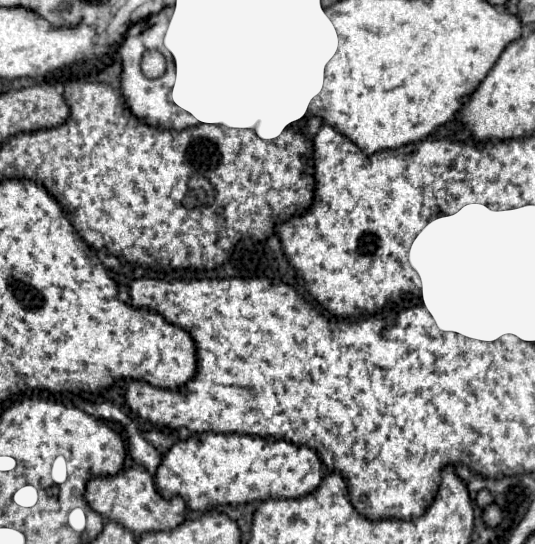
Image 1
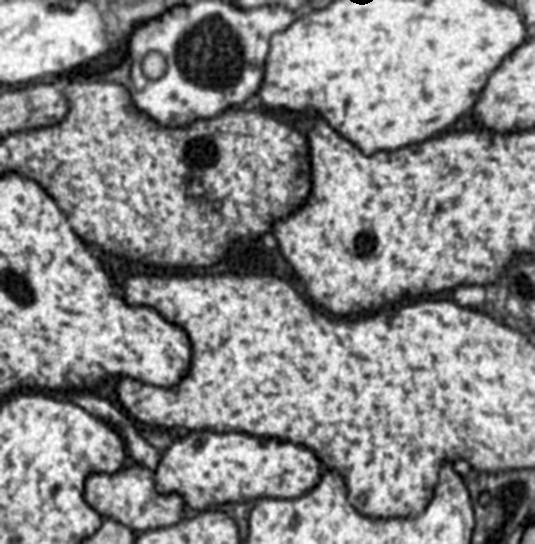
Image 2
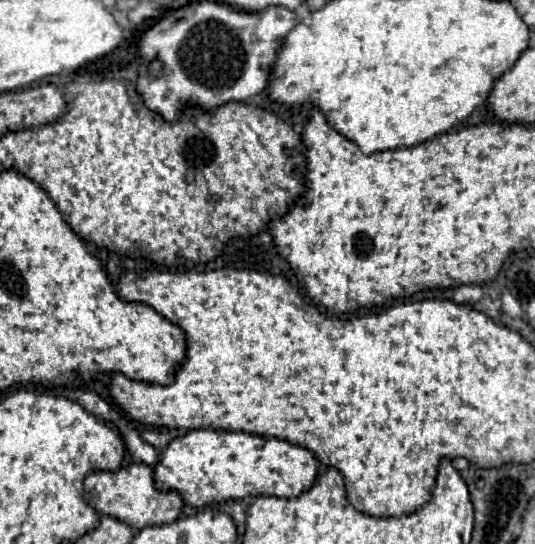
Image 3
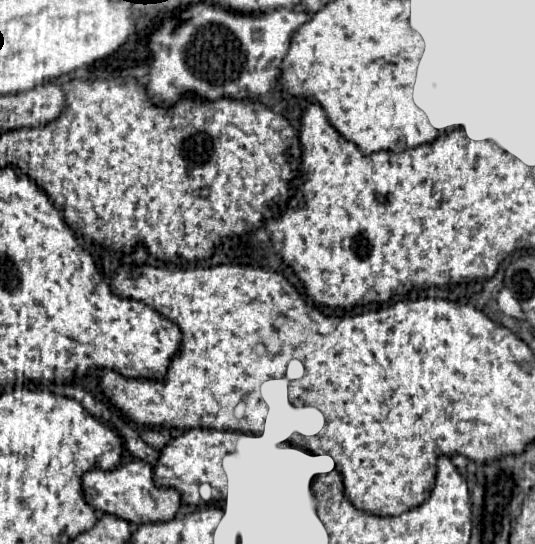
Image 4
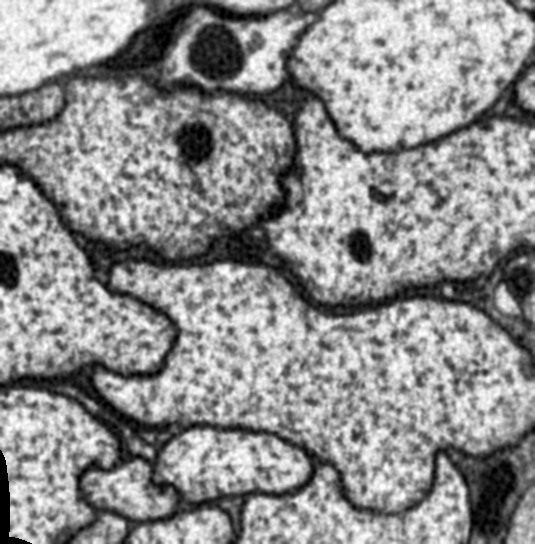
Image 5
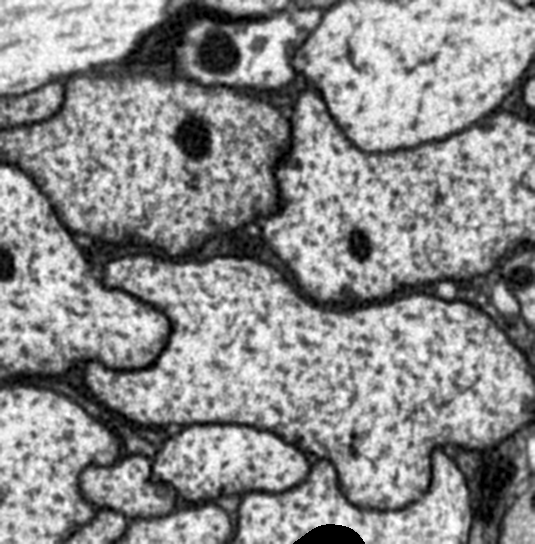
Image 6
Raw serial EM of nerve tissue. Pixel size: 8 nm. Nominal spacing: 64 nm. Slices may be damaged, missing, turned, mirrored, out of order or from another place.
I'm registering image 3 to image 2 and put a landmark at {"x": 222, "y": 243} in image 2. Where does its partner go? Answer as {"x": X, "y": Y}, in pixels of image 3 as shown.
{"x": 222, "y": 243}

